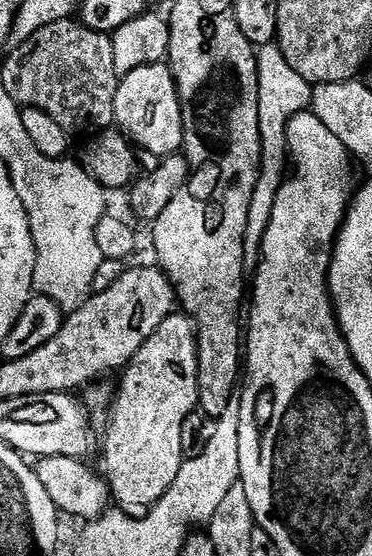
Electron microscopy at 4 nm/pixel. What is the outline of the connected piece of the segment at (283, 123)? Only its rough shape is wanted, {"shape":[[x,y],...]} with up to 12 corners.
{"shape":[[276,43],[256,49],[261,173],[247,210],[246,269],[287,179],[287,126],[314,85]]}

